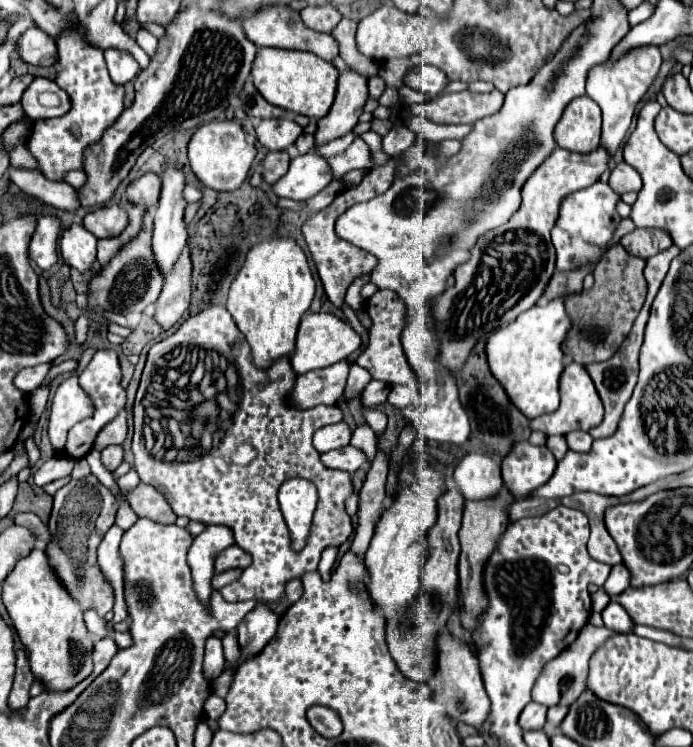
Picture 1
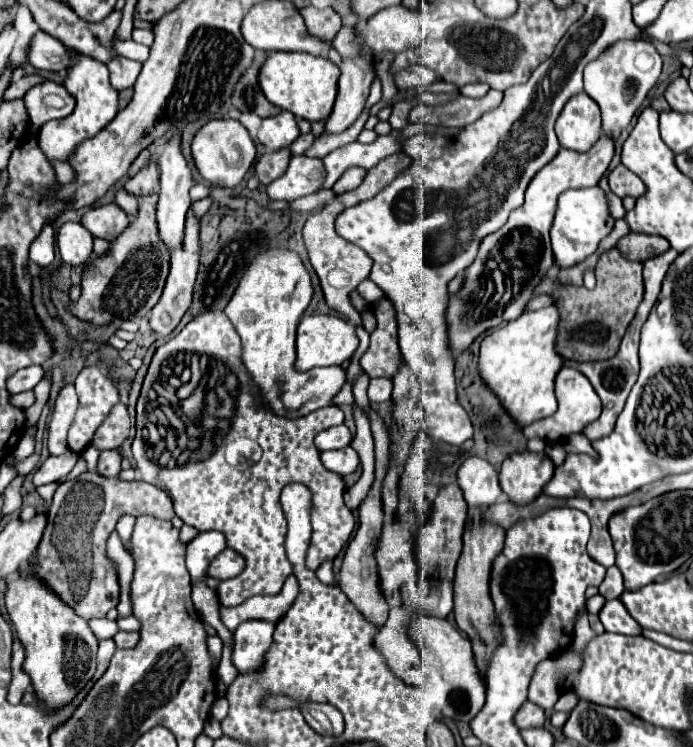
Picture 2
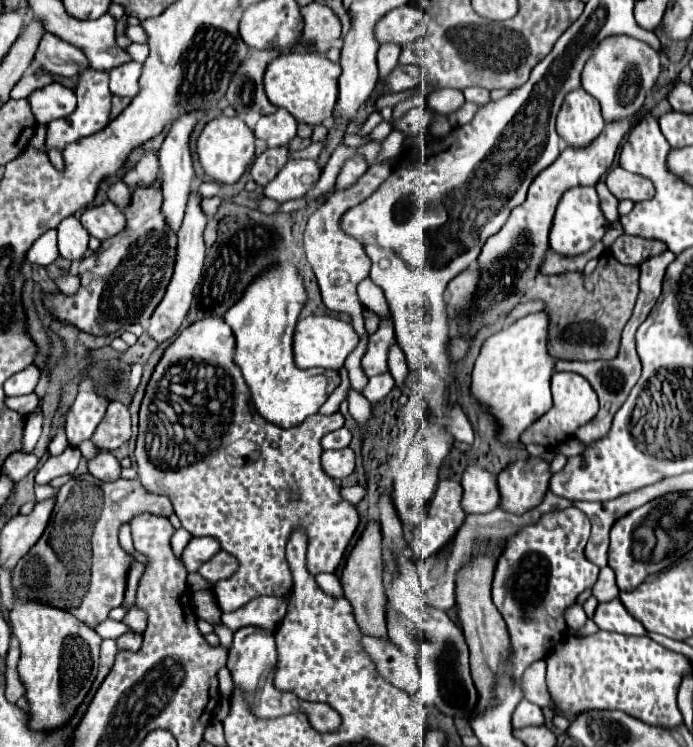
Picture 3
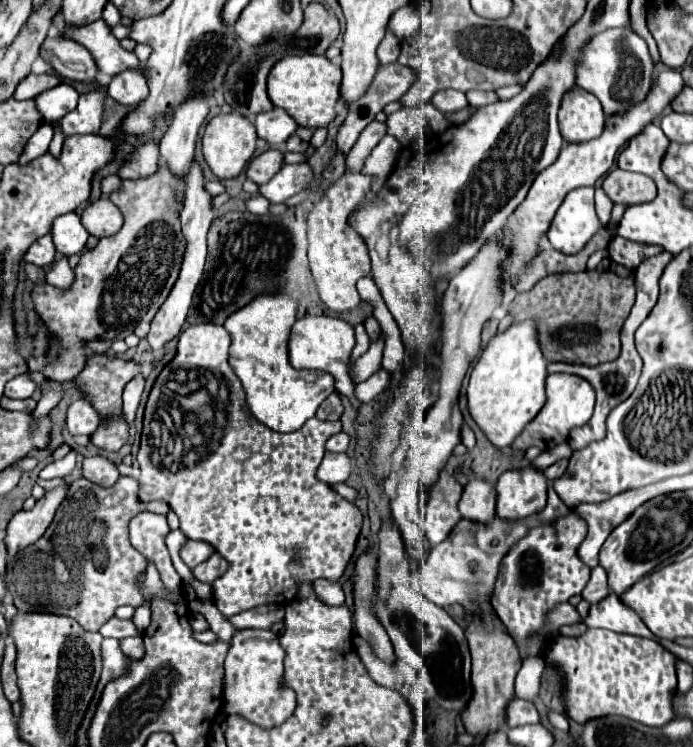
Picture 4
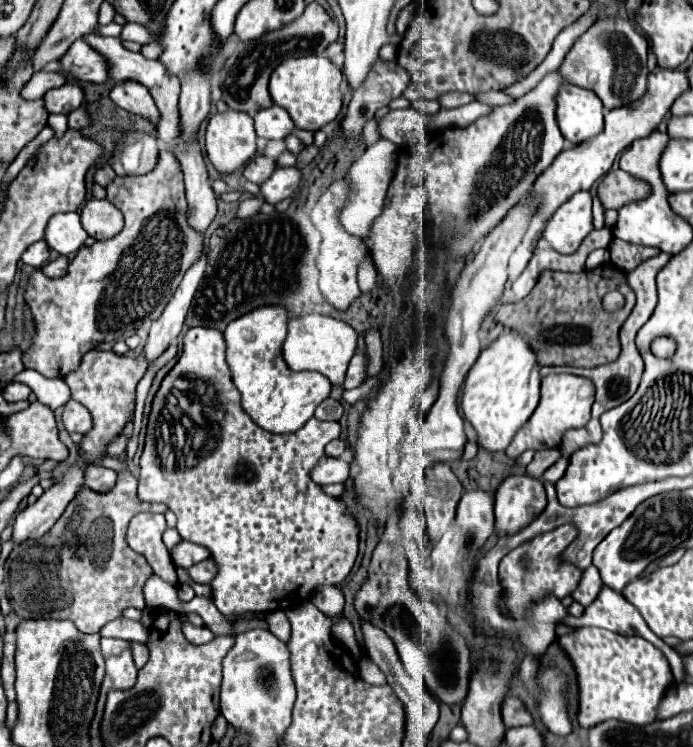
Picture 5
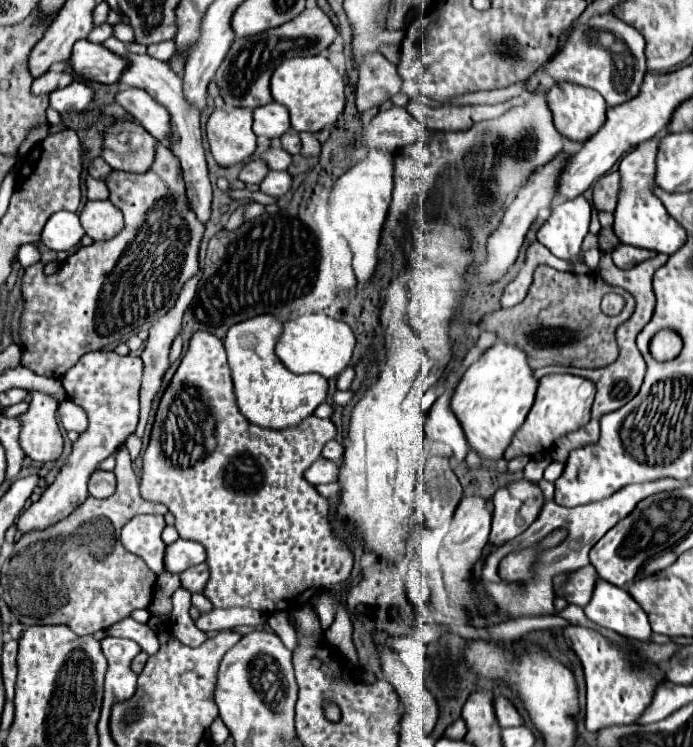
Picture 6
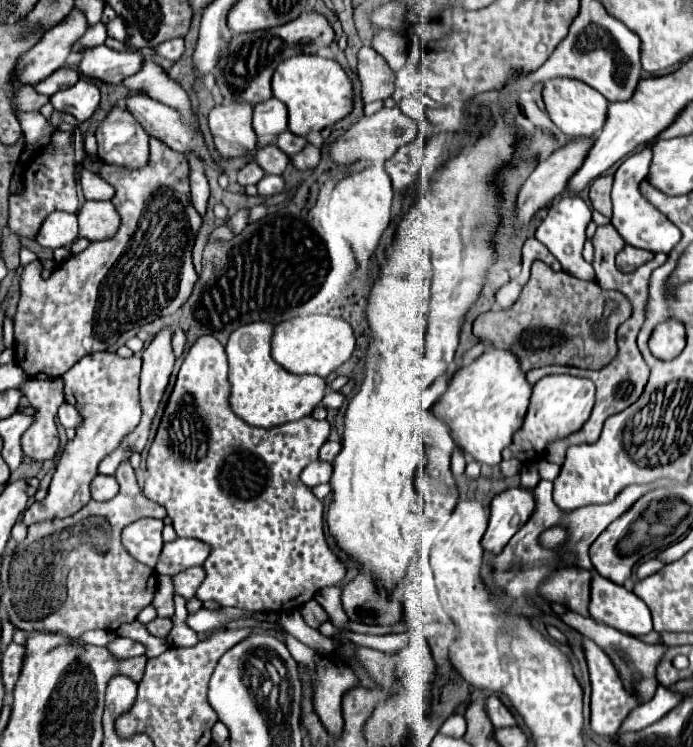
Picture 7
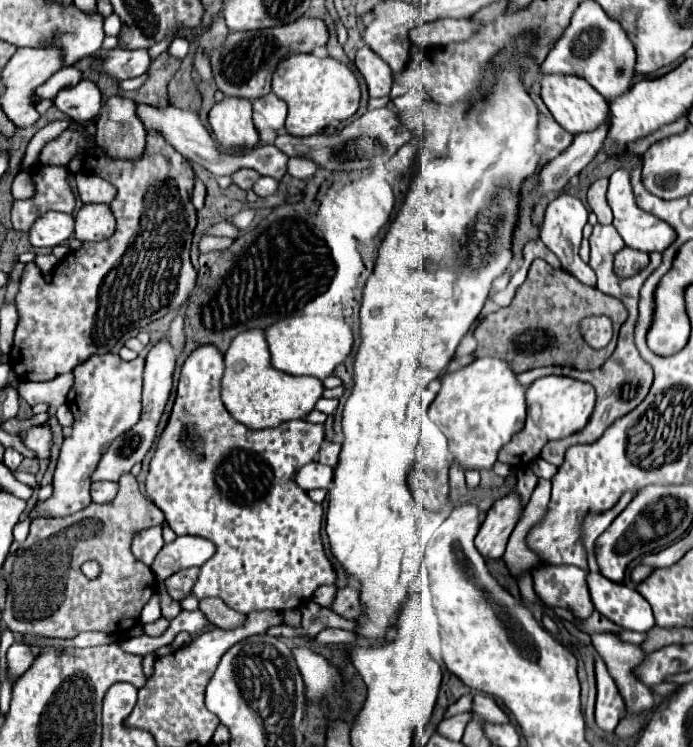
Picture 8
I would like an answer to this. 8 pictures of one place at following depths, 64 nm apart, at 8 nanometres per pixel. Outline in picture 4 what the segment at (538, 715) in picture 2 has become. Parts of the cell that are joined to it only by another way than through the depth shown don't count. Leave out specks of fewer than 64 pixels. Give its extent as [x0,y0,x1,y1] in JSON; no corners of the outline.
[506,698,540,728]

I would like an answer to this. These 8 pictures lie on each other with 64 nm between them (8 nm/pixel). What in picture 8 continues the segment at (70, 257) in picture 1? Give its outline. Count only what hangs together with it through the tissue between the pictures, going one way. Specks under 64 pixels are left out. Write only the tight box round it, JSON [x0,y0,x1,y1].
[28,212,74,248]

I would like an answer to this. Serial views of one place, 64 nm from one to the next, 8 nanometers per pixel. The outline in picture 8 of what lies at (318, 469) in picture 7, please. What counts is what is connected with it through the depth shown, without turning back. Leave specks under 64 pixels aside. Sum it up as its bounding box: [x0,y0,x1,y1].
[296,462,334,492]

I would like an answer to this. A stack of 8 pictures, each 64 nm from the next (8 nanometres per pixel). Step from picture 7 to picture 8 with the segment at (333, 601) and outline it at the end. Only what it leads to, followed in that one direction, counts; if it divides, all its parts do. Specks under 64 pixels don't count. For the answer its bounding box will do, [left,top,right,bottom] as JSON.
[312,584,336,606]

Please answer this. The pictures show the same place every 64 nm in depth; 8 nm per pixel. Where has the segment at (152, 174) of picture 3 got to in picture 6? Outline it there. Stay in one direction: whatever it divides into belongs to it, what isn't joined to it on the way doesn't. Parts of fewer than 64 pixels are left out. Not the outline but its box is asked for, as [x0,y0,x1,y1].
[102,120,156,172]

